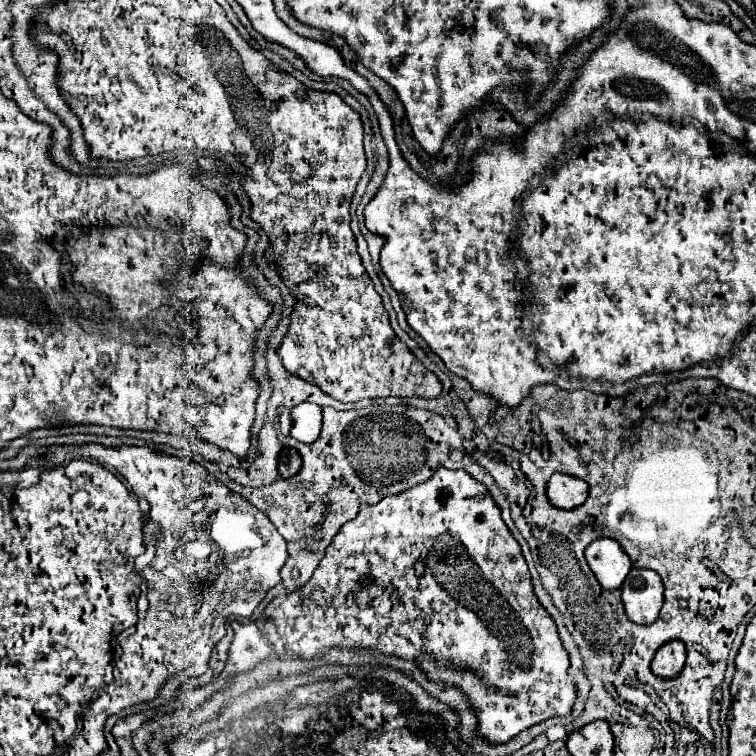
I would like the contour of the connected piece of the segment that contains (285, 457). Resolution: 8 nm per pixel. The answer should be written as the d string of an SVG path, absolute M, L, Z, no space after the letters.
M285 449L279 455L279 475L293 477L301 469L301 455L295 449Z

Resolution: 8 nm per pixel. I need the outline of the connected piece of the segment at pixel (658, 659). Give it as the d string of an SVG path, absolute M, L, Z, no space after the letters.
M669 641L655 653L651 669L661 679L673 679L683 671L683 665L685 665L685 645L681 641Z

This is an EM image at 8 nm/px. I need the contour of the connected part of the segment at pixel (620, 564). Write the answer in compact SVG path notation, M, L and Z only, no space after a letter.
M603 537L585 549L585 559L603 589L619 589L631 571L631 559L615 539Z

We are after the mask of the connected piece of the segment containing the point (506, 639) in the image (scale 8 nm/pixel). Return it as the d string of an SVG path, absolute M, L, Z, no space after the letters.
M439 467L431 479L427 479L421 485L415 485L411 489L405 489L401 493L395 495L387 495L385 499L381 499L377 505L361 505L359 515L353 521L347 521L341 531L333 537L331 545L327 547L325 557L321 559L319 567L315 569L313 577L309 579L309 583L305 583L301 589L285 595L285 597L275 597L267 609L263 611L263 617L255 623L239 623L233 621L233 631L235 631L235 639L231 643L229 649L229 659L227 665L223 669L223 673L213 679L209 685L203 685L199 689L193 689L193 707L203 705L207 699L211 699L215 693L227 689L231 685L231 677L239 675L239 673L247 673L253 667L257 667L257 663L261 663L263 659L271 657L271 655L303 655L305 659L313 659L315 655L327 653L331 649L373 649L373 651L381 651L385 655L395 655L401 659L409 659L415 661L427 675L427 679L431 683L445 687L459 687L461 693L467 697L467 703L471 705L475 719L477 719L477 729L475 735L485 739L489 745L497 745L497 743L507 743L509 739L513 739L515 735L519 735L521 731L549 719L549 717L561 717L561 715L569 715L573 709L573 703L577 699L577 687L573 683L573 677L567 673L569 671L569 653L563 647L559 633L557 633L557 625L551 619L551 615L545 611L545 607L539 603L533 585L531 585L531 577L527 573L527 563L525 557L521 553L519 543L515 541L515 537L511 535L511 531L507 529L505 521L501 519L501 509L499 505L493 501L493 497L489 495L489 491L485 489L483 483L479 483L477 479L473 479L467 471L457 469L445 469Z

